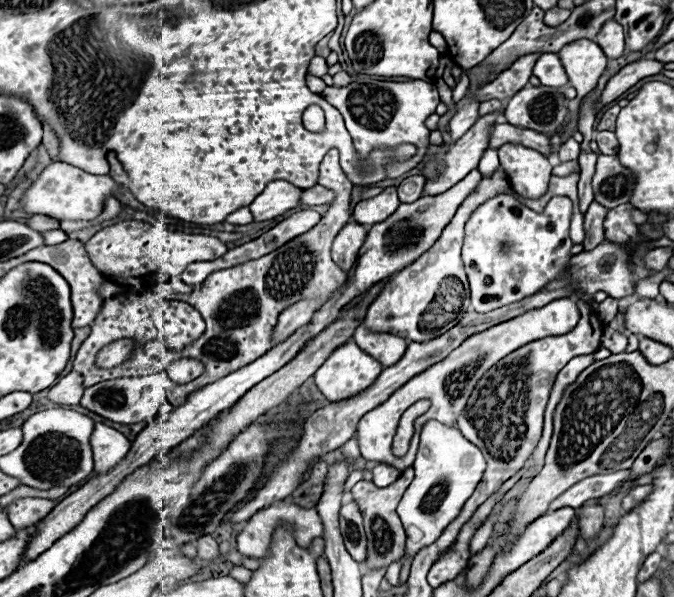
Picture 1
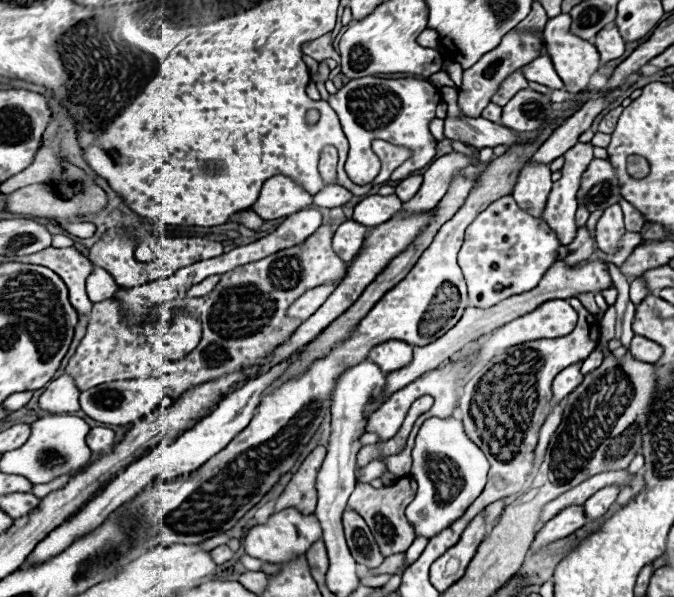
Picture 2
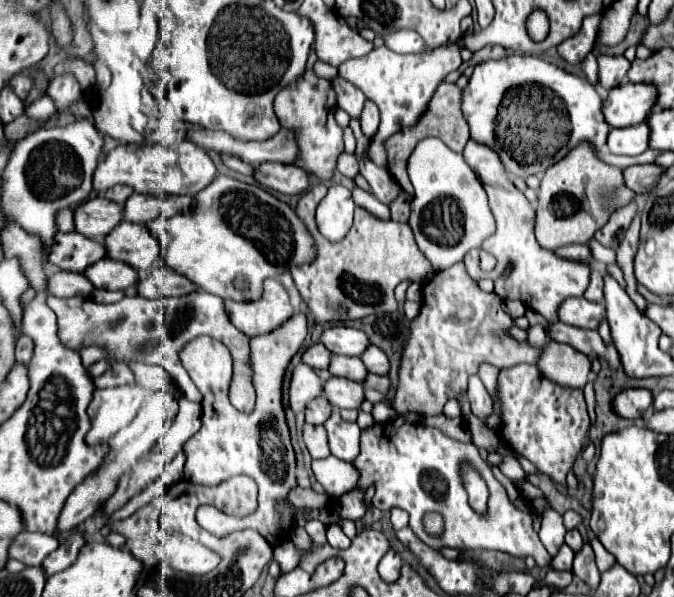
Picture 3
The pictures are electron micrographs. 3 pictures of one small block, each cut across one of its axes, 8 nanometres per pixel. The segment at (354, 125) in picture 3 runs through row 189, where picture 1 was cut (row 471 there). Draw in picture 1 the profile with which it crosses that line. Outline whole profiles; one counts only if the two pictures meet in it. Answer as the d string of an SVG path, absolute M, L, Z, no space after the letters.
M378 464L378 466L372 468L372 474L374 474L372 482L374 482L376 486L388 486L388 484L392 484L392 482L400 476L400 470L396 470L396 468L392 468L392 466Z

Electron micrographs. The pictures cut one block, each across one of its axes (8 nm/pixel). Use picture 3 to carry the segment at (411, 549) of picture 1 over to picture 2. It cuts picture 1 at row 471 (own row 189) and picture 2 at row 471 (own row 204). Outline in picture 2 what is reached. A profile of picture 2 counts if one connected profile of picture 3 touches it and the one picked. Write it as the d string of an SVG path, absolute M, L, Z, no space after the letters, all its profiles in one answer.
M430 418L422 424L412 450L412 478L418 482L416 498L406 508L406 518L418 536L432 538L450 522L458 520L464 510L484 490L488 476L488 460L482 450L466 436L460 420Z

